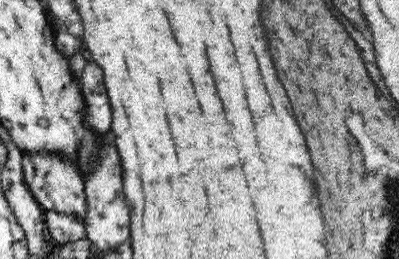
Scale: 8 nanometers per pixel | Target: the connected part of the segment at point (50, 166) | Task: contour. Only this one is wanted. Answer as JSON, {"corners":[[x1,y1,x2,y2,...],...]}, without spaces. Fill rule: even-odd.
{"corners":[[22,154,22,169,25,184,44,211,53,211,61,215,73,215,84,223,88,218,87,198,85,198,84,179,77,174,77,167,70,159,63,159,61,154]]}

